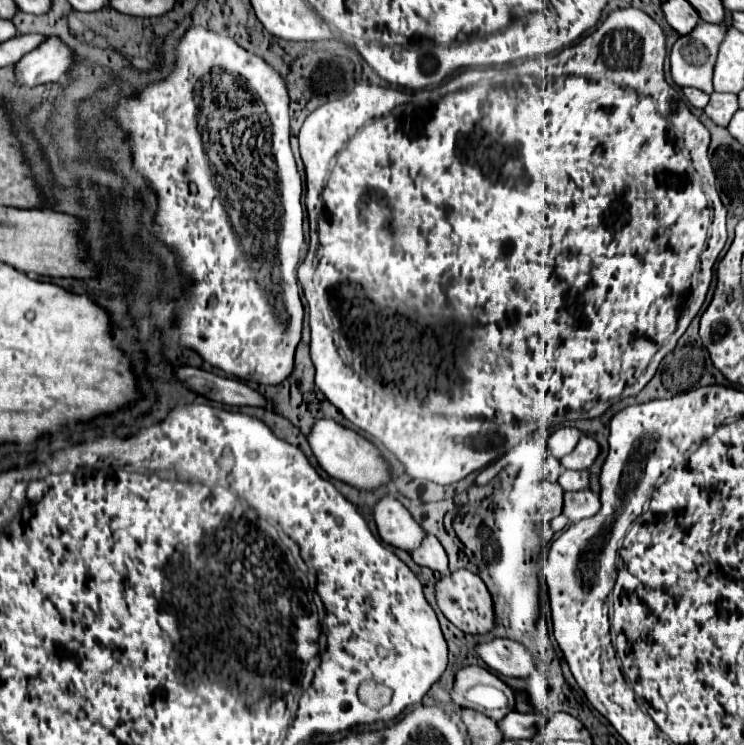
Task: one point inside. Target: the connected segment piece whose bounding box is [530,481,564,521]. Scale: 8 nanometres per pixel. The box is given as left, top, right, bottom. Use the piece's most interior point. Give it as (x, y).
(554, 500)

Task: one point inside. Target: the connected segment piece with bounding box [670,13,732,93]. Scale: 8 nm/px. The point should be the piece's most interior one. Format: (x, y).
(692, 58)

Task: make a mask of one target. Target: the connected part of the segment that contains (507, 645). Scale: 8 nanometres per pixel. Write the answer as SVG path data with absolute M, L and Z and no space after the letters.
M494 639L478 645L478 655L484 663L506 677L530 677L536 671L534 655L518 641Z

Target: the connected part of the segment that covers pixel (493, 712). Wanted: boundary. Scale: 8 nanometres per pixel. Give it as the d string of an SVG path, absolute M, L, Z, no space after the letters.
M464 667L456 673L452 699L460 707L482 711L494 721L500 721L514 709L512 689L482 667Z

